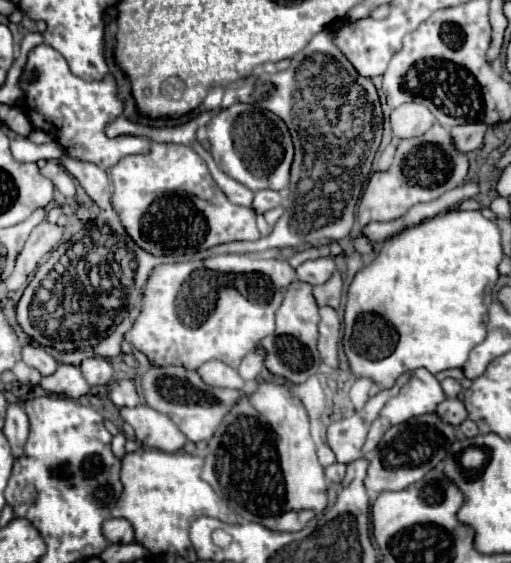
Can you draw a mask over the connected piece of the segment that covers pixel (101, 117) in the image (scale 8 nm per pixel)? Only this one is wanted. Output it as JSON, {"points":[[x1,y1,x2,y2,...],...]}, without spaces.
{"points":[[39,44,27,56,27,64,19,78,19,88,23,92,25,114,29,116,33,128,51,134,53,140,71,158,91,162,107,170,129,154,149,152,147,138,129,134,109,138,105,134,107,124,111,124,117,116,121,116,125,106,123,100,119,98,117,82,111,72,99,82,81,80,71,74,67,60,57,50,53,50,47,44]]}

